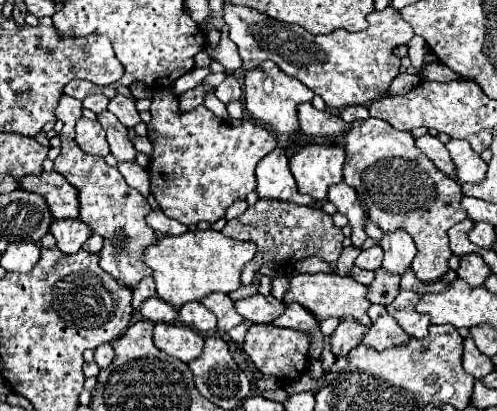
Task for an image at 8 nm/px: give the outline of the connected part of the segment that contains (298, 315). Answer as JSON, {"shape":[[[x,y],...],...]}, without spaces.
{"shape":[[[298,303],[286,305],[284,315],[280,315],[280,319],[276,319],[274,325],[290,327],[290,329],[296,329],[300,333],[306,333],[310,337],[310,357],[318,358],[321,356],[322,331],[320,331],[320,321],[306,307],[298,305]]]}

